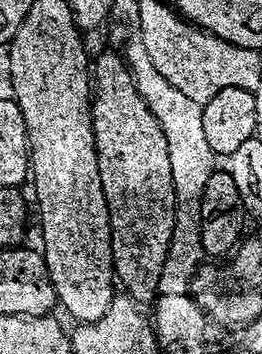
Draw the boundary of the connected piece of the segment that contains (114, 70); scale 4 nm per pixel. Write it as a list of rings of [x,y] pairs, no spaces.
[[[122,53],[103,54],[96,62],[94,59],[91,123],[101,188],[105,188],[105,204],[109,208],[111,265],[128,298],[136,304],[154,303],[175,227],[173,168],[169,168],[165,132],[161,132],[161,124],[149,104],[141,100]]]

